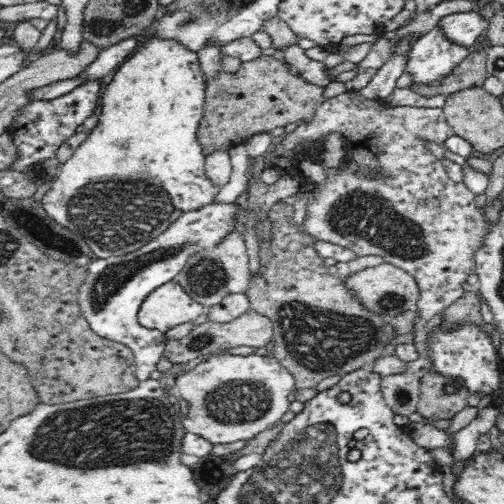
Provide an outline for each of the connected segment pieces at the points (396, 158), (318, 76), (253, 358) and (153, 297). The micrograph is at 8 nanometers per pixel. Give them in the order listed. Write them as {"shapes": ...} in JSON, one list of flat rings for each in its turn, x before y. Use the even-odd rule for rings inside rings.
{"shapes":[[[345,91,336,97,325,99,315,110,310,121,297,125,294,131,274,146,273,156,287,156,291,158,293,164,300,160,316,160,314,158,316,142,323,140,328,132,341,134,346,148,343,160,348,167,345,169,325,167,327,181,306,188,311,201,307,204,303,227,306,233,314,236,314,239,352,250,358,257,381,256,387,264,408,272,416,279,422,294,418,300,412,333,413,345,419,355,415,361,406,363,407,369,404,374,384,377,381,381,383,397,392,412,409,418,413,412,417,412,420,381,431,373,430,363,426,360,428,329,425,325,433,316,442,313,451,304,458,302,458,298,464,296,466,290,462,288,462,284,474,283,478,268,477,252,484,248,486,235,491,232,491,225,482,209,476,206,477,195,462,181,452,181,446,174,444,165,424,144,425,141,442,144,454,134,441,108,399,105,391,107,380,100,368,100,359,91],[358,166,384,166,393,177,386,177,382,181,359,180,358,173,354,173,358,170]],[[290,47,284,50,284,63,292,75,302,77,305,81,325,89,330,84,330,80,324,72,325,67,329,65,330,60,314,60,304,53,304,48]],[[255,353,246,356,216,354,205,362,196,364,192,370,170,383,173,398,186,400,189,404,188,415,179,417,187,432,183,438,183,453,199,457,209,455,214,444,249,441,263,430,272,427,274,422,278,422,289,411,288,396,297,390,294,375,282,366,282,362,272,354,261,356]],[[174,280,159,286,146,298,137,312,137,321,144,328,164,334,178,324,198,318,203,308]]]}

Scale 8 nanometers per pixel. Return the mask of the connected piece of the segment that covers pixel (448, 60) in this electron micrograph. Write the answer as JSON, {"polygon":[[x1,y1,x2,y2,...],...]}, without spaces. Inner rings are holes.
{"polygon":[[440,23,436,24,433,30,424,35,419,41,411,46,409,63,406,72,411,74,413,82,432,82,432,80,440,80,446,74,450,74,450,70,454,66,458,66,469,54,470,50,466,46,462,46,457,42,452,42,446,35,446,28]]}

